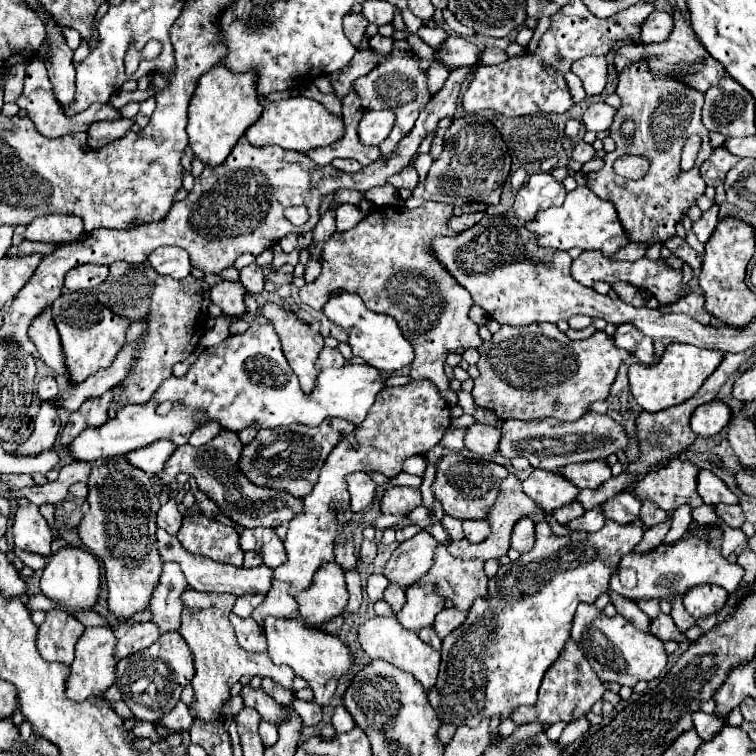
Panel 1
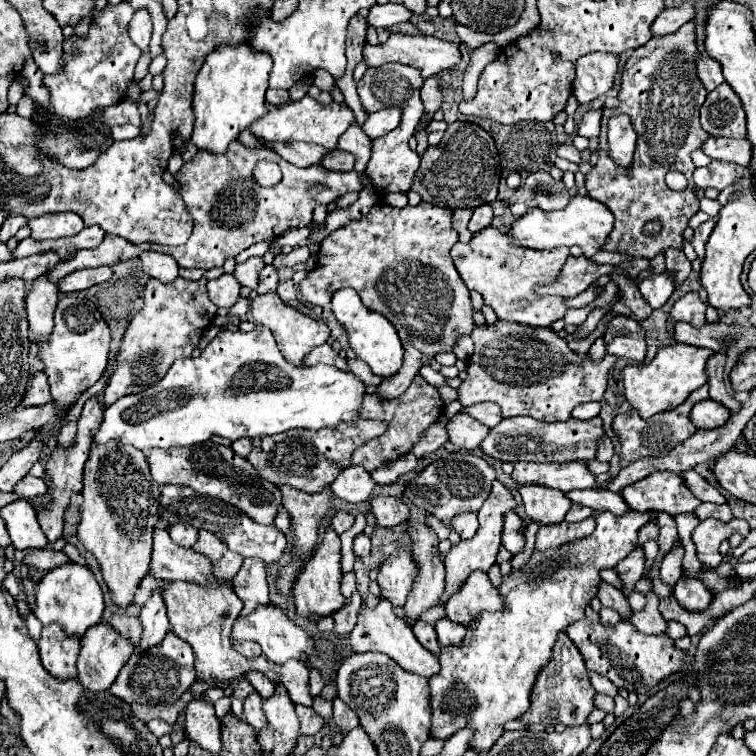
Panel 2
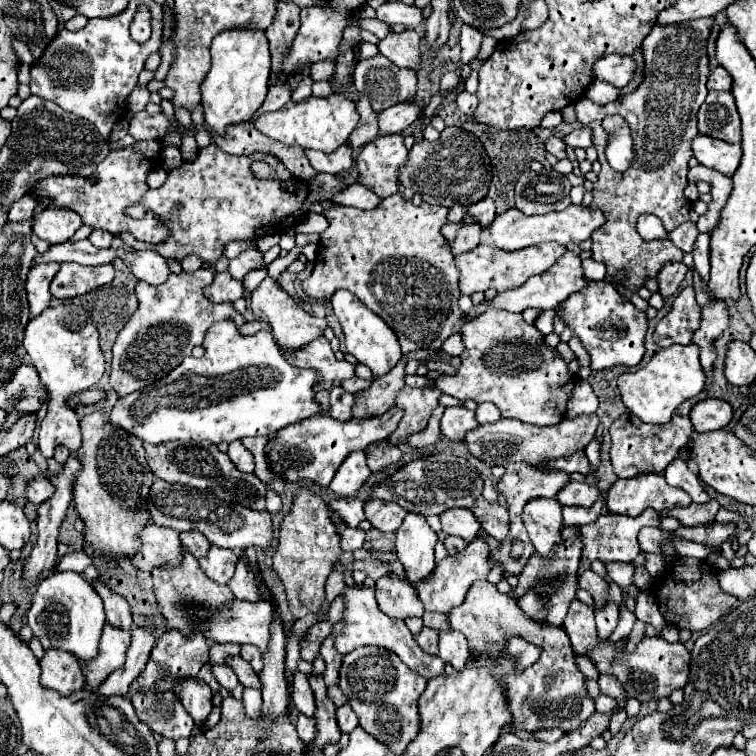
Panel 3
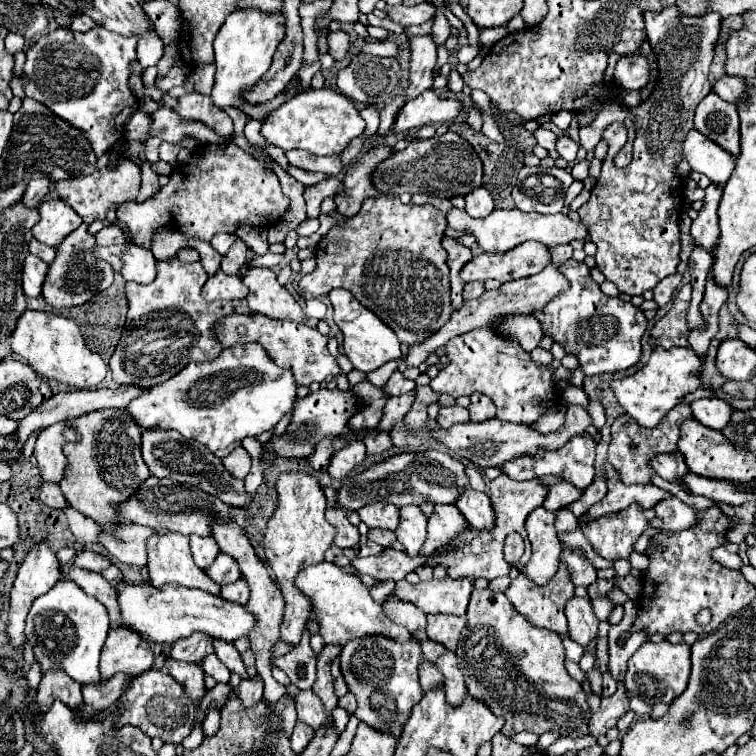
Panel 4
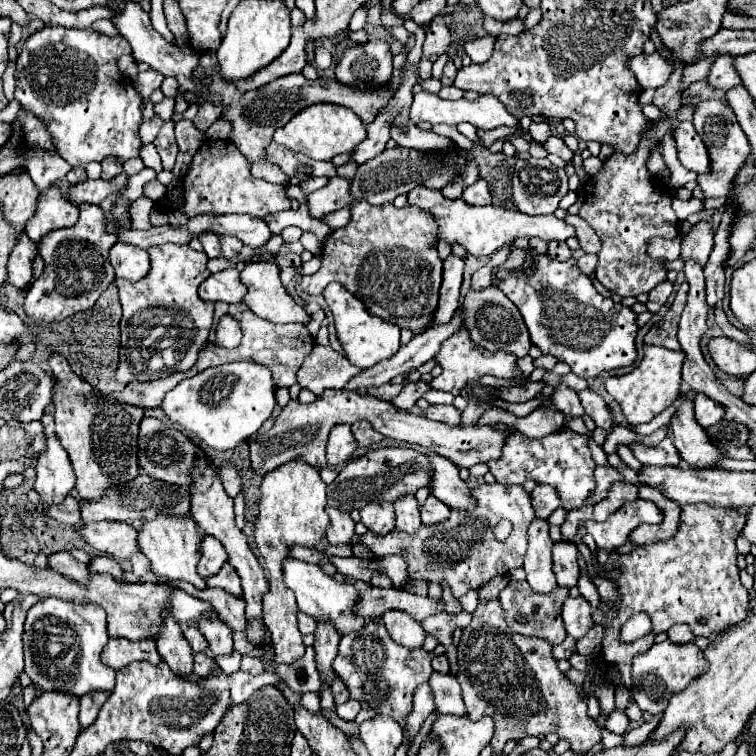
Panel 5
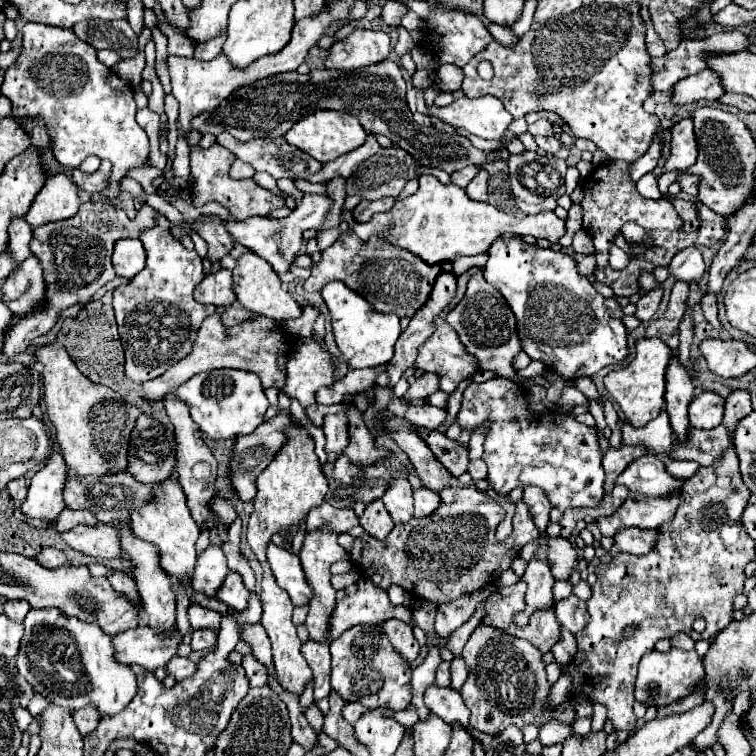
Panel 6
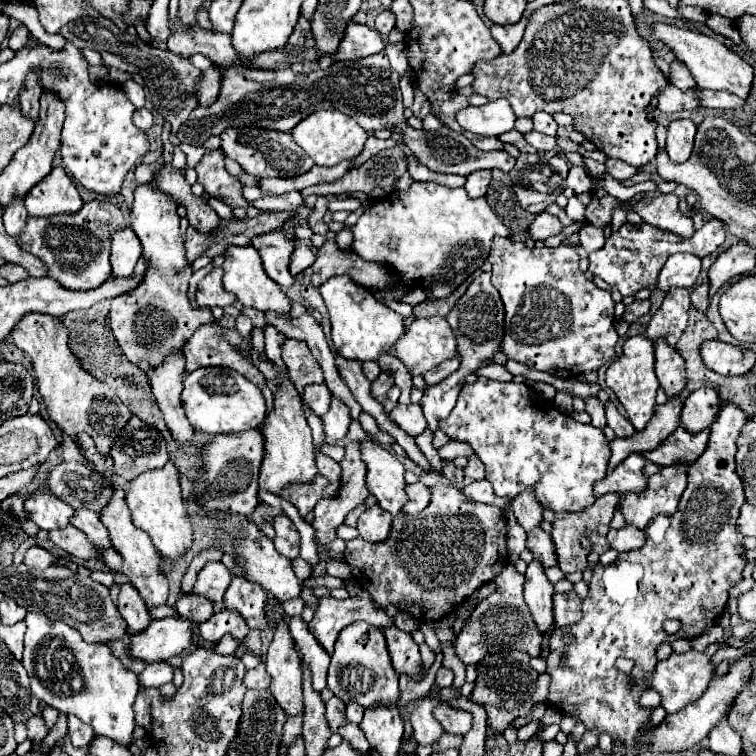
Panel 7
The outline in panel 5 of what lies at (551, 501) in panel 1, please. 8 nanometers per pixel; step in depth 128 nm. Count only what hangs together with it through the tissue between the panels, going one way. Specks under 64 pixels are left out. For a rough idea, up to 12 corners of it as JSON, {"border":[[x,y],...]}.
{"border":[[548,522],[528,528],[524,570],[538,594],[556,588]]}

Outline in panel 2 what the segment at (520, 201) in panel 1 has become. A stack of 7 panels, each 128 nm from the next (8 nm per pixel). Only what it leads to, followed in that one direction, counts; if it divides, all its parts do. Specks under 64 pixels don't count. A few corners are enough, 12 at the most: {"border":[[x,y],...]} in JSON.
{"border":[[532,172],[508,206],[516,218],[528,208],[560,210],[570,194],[548,172]]}

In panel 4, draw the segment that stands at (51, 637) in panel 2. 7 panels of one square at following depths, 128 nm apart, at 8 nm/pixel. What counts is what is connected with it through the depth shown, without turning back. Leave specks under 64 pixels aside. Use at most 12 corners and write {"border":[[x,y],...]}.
{"border":[[64,670],[42,676],[34,704],[46,712],[56,700],[78,708],[82,686]]}

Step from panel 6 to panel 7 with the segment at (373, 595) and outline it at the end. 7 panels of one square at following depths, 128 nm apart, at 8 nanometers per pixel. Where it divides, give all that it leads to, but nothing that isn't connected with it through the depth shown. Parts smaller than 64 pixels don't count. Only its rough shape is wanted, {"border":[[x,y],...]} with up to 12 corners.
{"border":[[368,592],[346,600],[322,596],[310,632],[332,654],[340,630],[356,620],[392,624]]}

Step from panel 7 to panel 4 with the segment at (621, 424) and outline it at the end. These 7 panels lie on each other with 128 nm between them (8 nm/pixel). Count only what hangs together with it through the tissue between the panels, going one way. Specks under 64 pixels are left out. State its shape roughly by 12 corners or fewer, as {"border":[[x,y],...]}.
{"border":[[680,452],[652,458],[652,468],[668,482],[680,484],[688,466]]}

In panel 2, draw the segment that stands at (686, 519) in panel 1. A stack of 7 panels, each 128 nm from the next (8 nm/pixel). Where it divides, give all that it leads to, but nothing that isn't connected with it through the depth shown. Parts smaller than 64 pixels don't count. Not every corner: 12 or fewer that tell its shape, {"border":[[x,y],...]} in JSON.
{"border":[[649,540],[643,545],[645,567],[651,568],[658,554],[656,541]]}

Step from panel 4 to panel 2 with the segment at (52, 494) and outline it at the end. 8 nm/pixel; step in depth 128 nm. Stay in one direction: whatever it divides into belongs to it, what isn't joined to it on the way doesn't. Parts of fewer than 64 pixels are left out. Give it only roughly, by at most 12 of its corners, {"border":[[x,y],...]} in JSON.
{"border":[[24,476],[14,490],[20,498],[34,500],[46,494],[42,478]]}

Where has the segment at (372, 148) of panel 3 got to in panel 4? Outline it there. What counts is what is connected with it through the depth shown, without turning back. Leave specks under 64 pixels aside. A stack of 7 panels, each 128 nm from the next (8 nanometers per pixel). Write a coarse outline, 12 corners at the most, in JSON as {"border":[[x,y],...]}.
{"border":[[370,150],[346,170],[344,190],[334,196],[336,210],[350,218],[372,188],[372,170],[392,150]]}

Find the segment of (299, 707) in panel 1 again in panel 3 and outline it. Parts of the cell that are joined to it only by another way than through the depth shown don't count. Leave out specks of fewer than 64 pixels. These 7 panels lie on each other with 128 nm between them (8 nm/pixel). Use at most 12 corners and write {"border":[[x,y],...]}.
{"border":[[304,714],[296,718],[296,730],[304,744],[316,736],[314,718]]}

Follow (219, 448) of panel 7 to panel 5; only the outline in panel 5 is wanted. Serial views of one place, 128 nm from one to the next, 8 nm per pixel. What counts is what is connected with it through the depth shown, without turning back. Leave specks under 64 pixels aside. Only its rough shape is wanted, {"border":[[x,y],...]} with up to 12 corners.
{"border":[[326,390],[290,400],[248,440],[254,474],[326,466],[332,424],[366,420],[458,468],[500,456],[506,432],[448,426],[390,402]]}

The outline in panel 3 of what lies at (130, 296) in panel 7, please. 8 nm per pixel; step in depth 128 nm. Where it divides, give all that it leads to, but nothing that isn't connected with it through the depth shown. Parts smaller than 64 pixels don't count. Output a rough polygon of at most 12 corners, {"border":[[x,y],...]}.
{"border":[[212,268],[136,282],[138,310],[112,346],[118,396],[162,380],[218,320]]}

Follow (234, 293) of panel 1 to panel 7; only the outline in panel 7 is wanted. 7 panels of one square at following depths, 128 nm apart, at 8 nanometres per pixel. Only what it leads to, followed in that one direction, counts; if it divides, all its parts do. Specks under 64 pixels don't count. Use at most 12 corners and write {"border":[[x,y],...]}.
{"border":[[222,268],[198,282],[196,302],[206,308],[236,302],[222,288]]}

